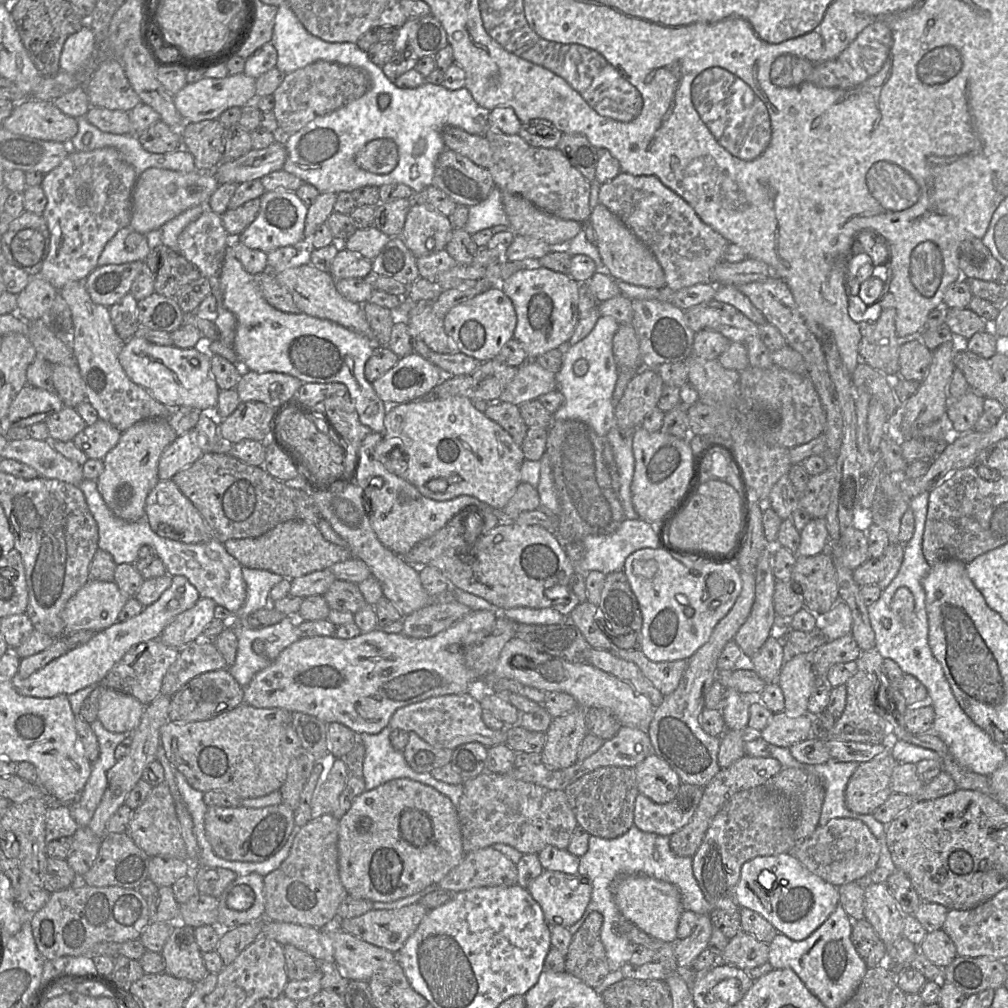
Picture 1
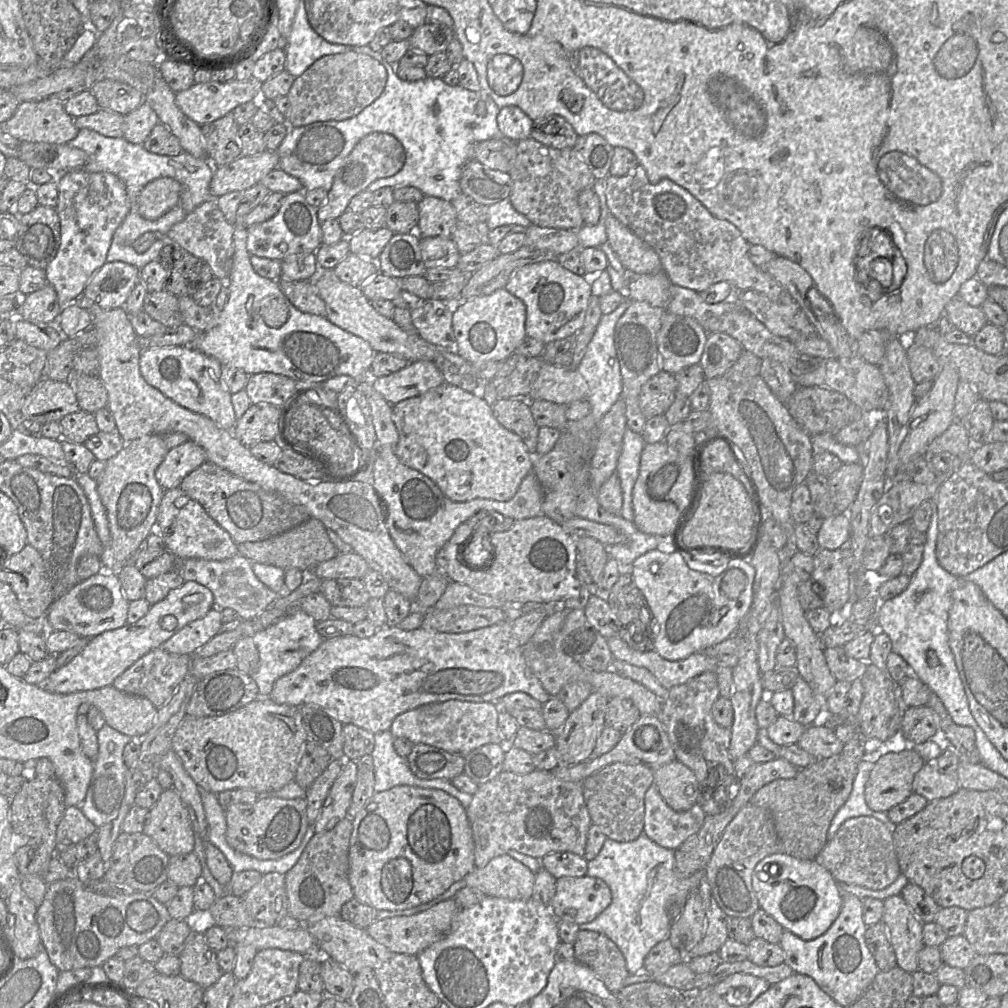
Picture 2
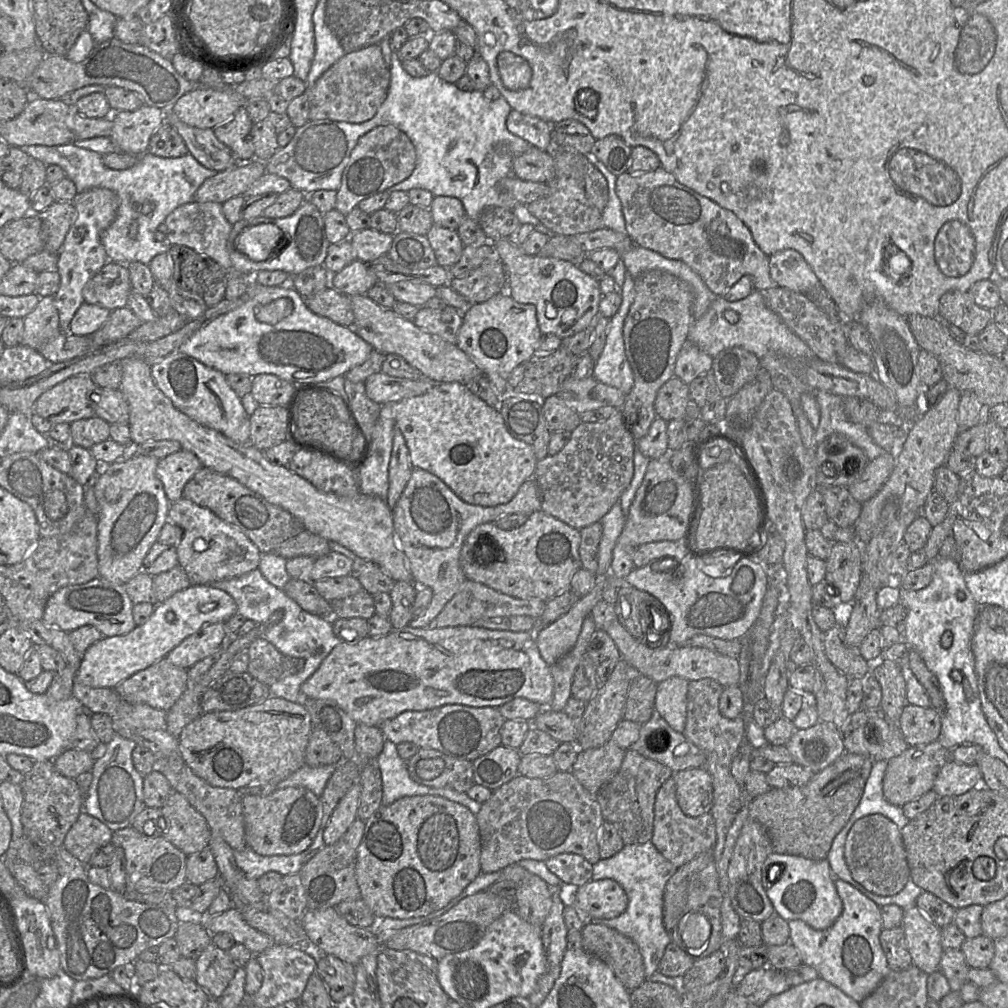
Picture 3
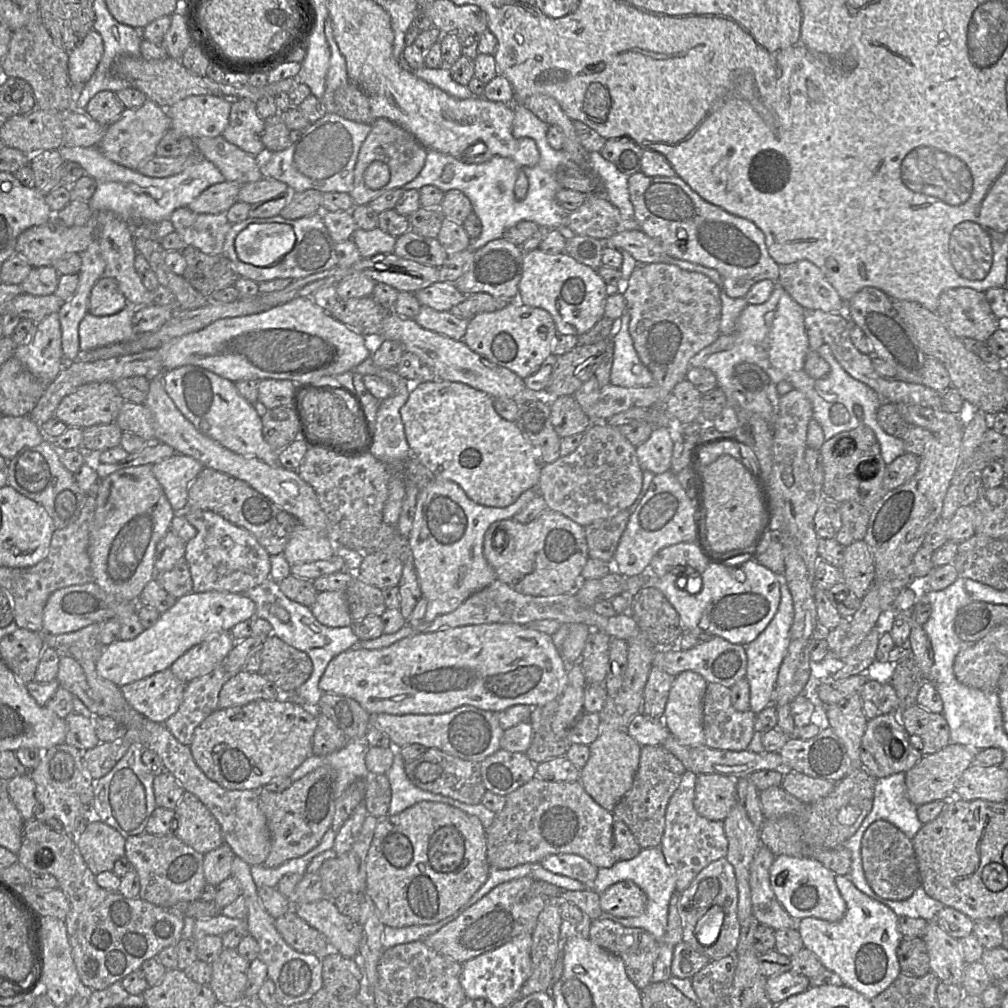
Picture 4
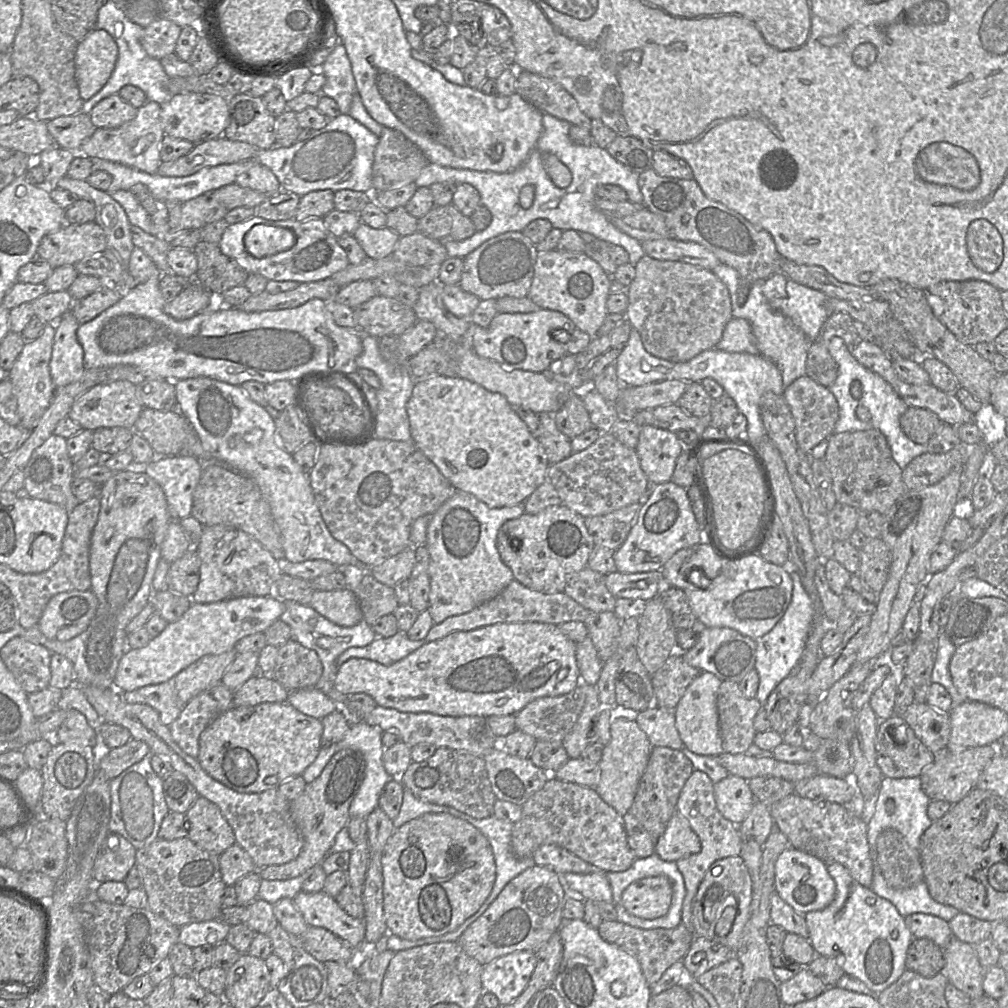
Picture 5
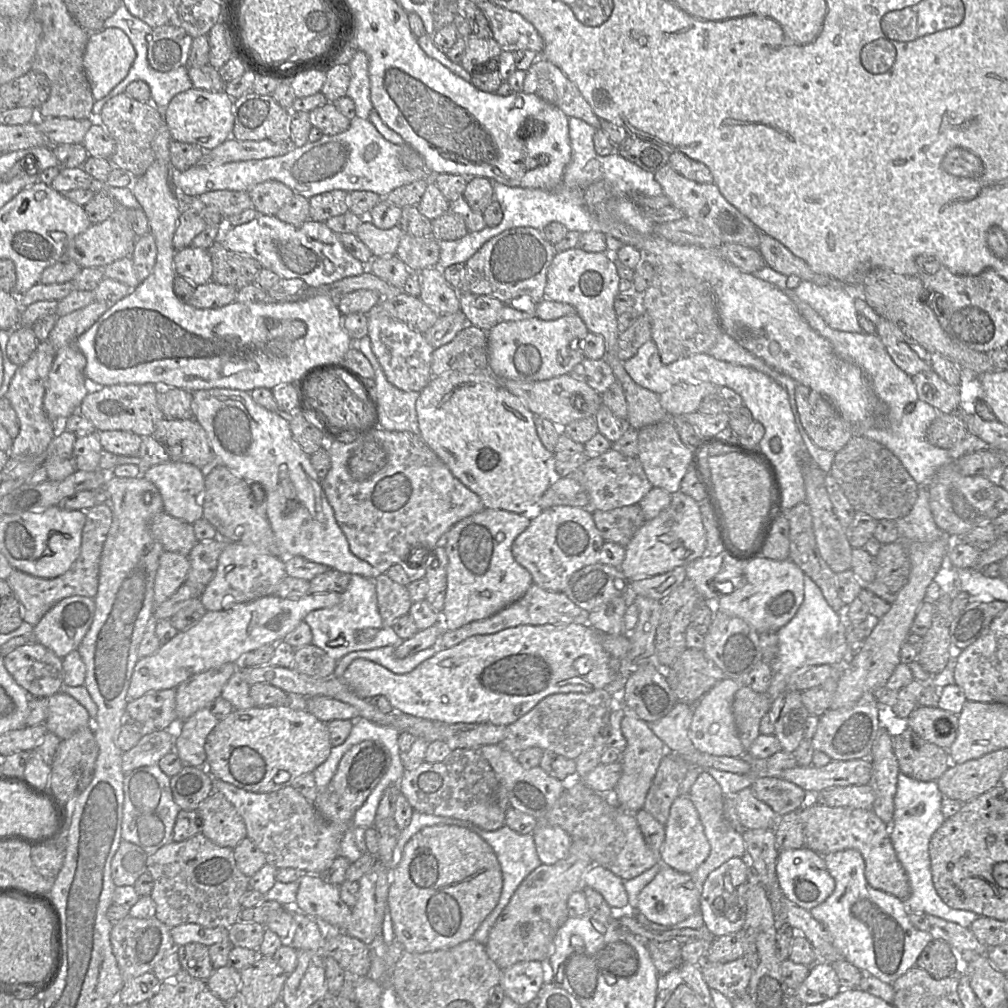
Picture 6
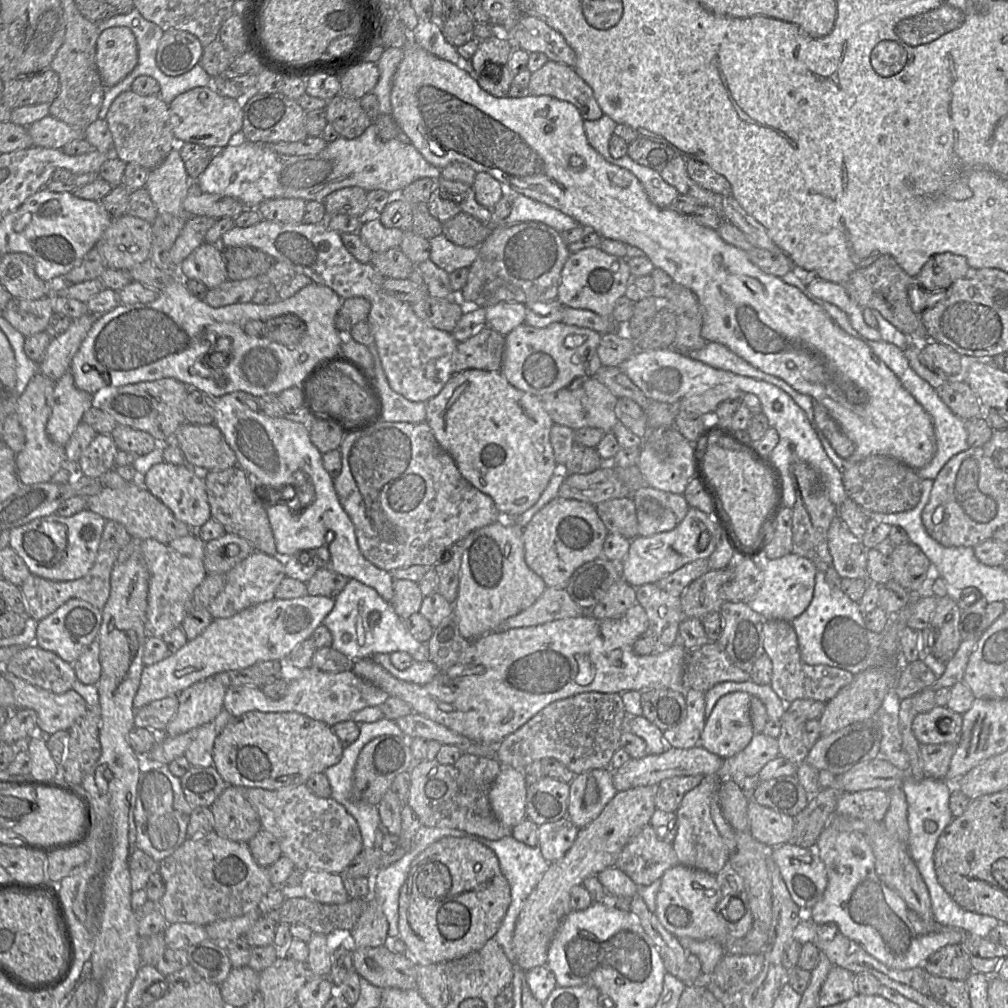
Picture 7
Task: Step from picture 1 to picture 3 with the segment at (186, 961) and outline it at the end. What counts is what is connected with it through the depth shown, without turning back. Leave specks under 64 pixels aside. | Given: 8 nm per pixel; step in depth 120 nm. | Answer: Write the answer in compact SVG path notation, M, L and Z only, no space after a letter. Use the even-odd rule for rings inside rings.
M211 943L196 959L195 982L209 994L210 998L219 998L237 968L227 951Z

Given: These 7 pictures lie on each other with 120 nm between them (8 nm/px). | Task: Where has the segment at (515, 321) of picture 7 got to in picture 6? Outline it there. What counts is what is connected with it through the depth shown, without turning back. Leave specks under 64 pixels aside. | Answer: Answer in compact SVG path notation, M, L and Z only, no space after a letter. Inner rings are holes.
M459 293L460 311L466 316L468 325L488 332L500 322L500 311L504 303L496 298L471 293Z

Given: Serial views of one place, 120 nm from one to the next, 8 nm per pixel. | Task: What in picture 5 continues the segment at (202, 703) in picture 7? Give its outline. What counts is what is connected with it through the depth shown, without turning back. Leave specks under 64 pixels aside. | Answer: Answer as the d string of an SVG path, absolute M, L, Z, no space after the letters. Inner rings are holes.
M235 649L206 655L179 672L173 680L181 703L186 704L200 692L220 683L236 655Z

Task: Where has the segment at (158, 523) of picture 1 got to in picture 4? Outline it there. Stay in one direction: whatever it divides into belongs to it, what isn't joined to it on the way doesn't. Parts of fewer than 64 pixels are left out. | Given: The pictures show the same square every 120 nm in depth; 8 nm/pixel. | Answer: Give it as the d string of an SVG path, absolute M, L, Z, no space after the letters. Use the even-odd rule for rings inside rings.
M186 509L181 513L197 530L195 537L186 542L184 555L190 569L194 592L245 594L249 589L270 579L270 555L250 532L212 511Z

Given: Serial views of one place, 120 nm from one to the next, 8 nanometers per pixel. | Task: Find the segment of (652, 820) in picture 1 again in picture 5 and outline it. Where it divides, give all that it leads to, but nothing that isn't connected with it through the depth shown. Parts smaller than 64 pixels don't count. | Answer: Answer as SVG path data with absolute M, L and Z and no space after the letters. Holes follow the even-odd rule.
M694 770L686 781L677 801L676 811L687 819L691 829L701 842L701 850L688 857L676 861L676 865L683 877L686 895L682 904L681 923L695 937L692 921L693 899L698 887L710 866L721 859L738 856L742 848L742 836L738 825L727 820L719 812L715 795L714 782L704 773Z

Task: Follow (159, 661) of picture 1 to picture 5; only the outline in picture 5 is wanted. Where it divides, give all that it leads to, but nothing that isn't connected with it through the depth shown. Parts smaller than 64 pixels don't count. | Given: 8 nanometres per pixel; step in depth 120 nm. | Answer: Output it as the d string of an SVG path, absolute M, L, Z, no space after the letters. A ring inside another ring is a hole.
M173 679L122 692L122 696L127 703L147 704L154 708L160 721L166 726L170 726L178 718L184 706L178 698Z

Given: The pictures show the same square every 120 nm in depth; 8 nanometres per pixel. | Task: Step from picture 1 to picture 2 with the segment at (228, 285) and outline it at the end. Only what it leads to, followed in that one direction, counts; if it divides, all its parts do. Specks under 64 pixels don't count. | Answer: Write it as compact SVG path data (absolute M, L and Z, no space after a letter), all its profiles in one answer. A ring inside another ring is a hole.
M234 224L234 255L231 271L226 279L229 299L226 305L217 312L216 323L208 330L199 332L192 347L218 360L221 365L236 367L247 375L269 372L287 376L295 380L299 388L312 389L327 380L340 375L348 375L359 381L358 391L362 392L369 404L378 445L396 447L399 434L392 418L392 405L388 403L372 386L371 365L375 351L368 342L331 323L326 317L301 312L283 295L277 280L270 280L257 274L252 267L250 254L246 248L247 228ZM266 298L278 298L288 306L289 317L280 327L269 327L260 316L260 302Z

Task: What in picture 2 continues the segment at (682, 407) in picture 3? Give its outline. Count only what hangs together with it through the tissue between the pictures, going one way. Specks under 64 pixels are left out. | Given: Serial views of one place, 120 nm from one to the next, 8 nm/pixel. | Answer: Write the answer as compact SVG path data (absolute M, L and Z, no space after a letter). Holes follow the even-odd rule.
M660 371L643 386L639 395L639 406L646 419L664 415L673 403L677 392L674 375Z

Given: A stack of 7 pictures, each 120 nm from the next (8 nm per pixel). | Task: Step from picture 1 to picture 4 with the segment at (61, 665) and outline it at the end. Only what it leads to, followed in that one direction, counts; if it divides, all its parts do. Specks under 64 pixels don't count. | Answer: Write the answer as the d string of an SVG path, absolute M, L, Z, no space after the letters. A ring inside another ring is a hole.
M190 592L160 614L158 621L131 640L117 639L101 646L96 659L98 675L118 687L169 669L193 646L219 632L230 632L239 622L254 619L256 604L245 594L231 592Z

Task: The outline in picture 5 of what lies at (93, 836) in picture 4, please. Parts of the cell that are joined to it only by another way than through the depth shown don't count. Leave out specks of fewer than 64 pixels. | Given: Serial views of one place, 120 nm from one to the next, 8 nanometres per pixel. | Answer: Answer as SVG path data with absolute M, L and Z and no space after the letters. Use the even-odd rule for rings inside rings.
M110 832L94 863L96 882L124 881L136 863L137 849L122 835Z

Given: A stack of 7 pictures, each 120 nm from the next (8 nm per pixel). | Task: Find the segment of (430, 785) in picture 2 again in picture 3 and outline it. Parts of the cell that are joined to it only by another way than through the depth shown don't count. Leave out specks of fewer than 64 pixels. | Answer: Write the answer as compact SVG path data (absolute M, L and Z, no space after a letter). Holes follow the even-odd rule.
M385 740L381 753L375 759L375 764L382 777L382 806L406 796L436 796L459 803L476 815L481 804L469 798L466 793L445 788L431 788L414 782L408 773L406 762L398 753L396 745Z

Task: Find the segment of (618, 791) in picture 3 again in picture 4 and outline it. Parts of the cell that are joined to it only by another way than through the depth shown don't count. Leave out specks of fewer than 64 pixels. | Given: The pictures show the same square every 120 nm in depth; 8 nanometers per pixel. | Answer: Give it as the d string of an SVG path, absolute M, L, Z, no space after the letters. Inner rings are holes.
M641 746L633 784L616 804L612 814L616 820L627 825L642 849L659 847L665 828L667 805L686 771L681 761L662 746Z

